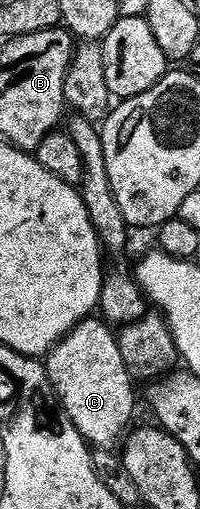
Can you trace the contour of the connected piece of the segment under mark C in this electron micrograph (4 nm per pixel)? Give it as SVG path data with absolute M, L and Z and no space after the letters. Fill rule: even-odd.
M86 319L80 321L47 357L47 381L57 395L60 408L72 419L79 435L98 449L113 449L122 444L134 424L133 412L137 409L135 382L127 371L127 363L123 363L123 351L117 338L118 334L104 320Z

